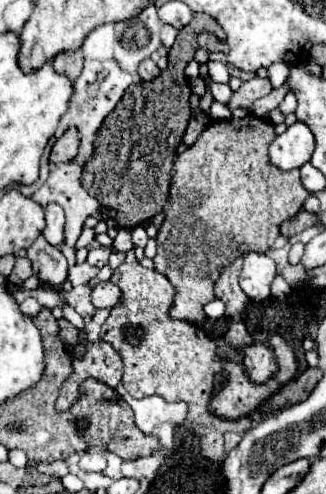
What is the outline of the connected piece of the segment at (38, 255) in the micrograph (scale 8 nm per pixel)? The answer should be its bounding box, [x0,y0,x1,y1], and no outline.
[27,236,69,290]

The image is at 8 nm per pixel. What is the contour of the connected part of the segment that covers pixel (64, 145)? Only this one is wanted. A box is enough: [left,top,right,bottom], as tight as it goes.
[49,128,79,164]

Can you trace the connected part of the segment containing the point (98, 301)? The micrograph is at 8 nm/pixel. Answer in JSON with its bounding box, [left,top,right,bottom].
[91,282,121,308]

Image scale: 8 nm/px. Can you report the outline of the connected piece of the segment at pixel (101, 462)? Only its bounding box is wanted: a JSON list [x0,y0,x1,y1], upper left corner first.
[79,452,107,472]

